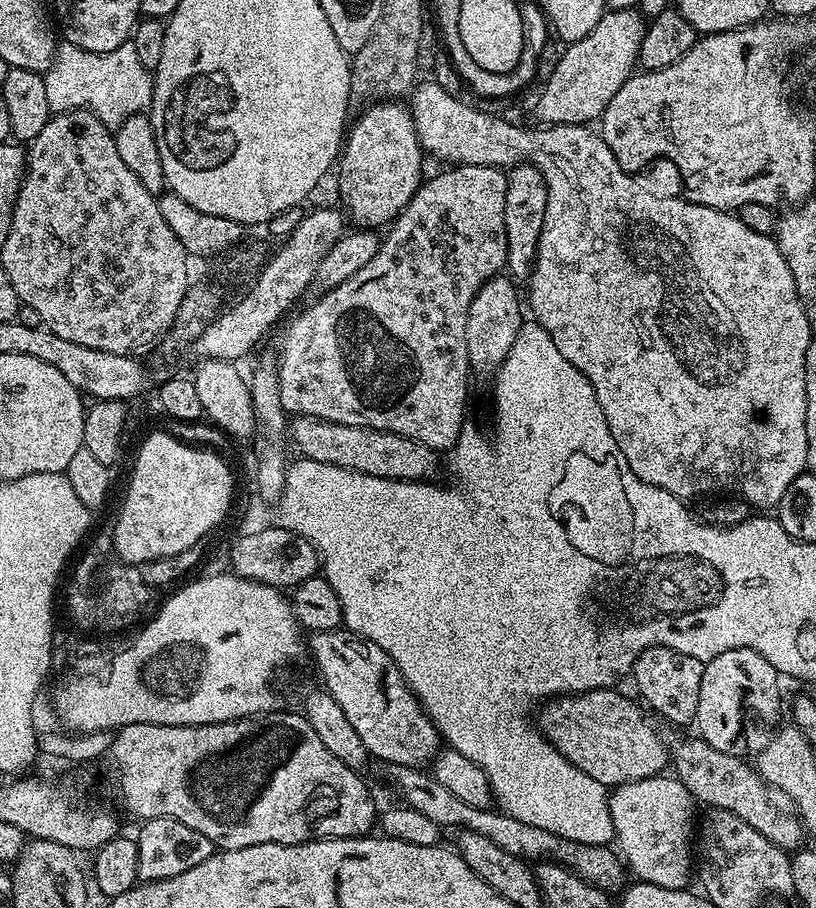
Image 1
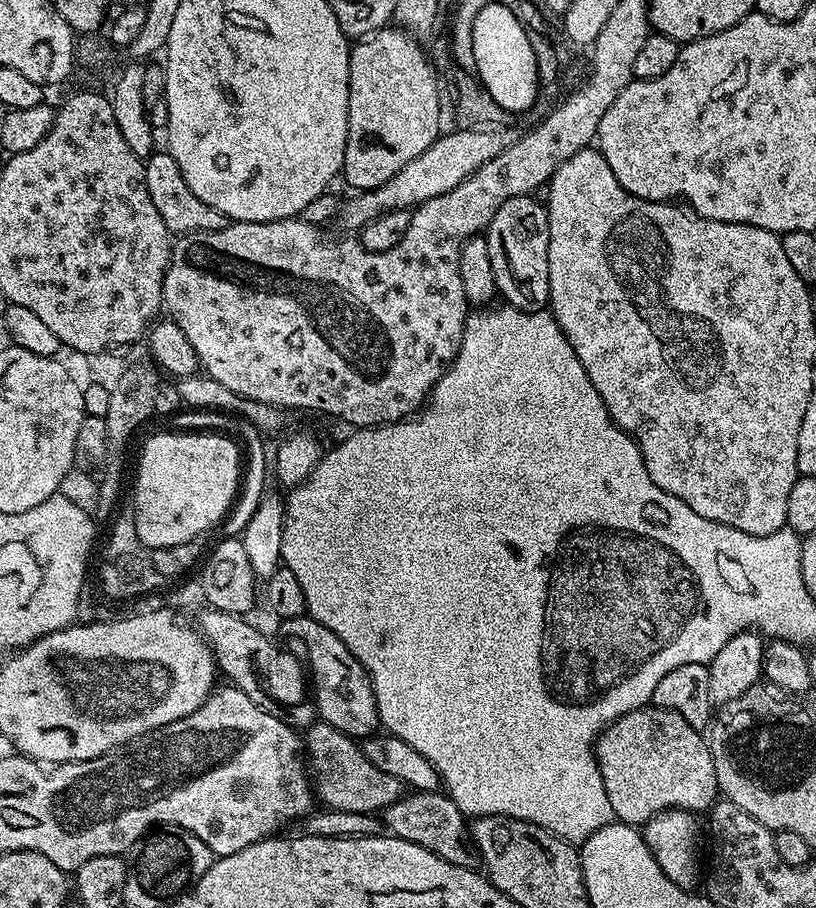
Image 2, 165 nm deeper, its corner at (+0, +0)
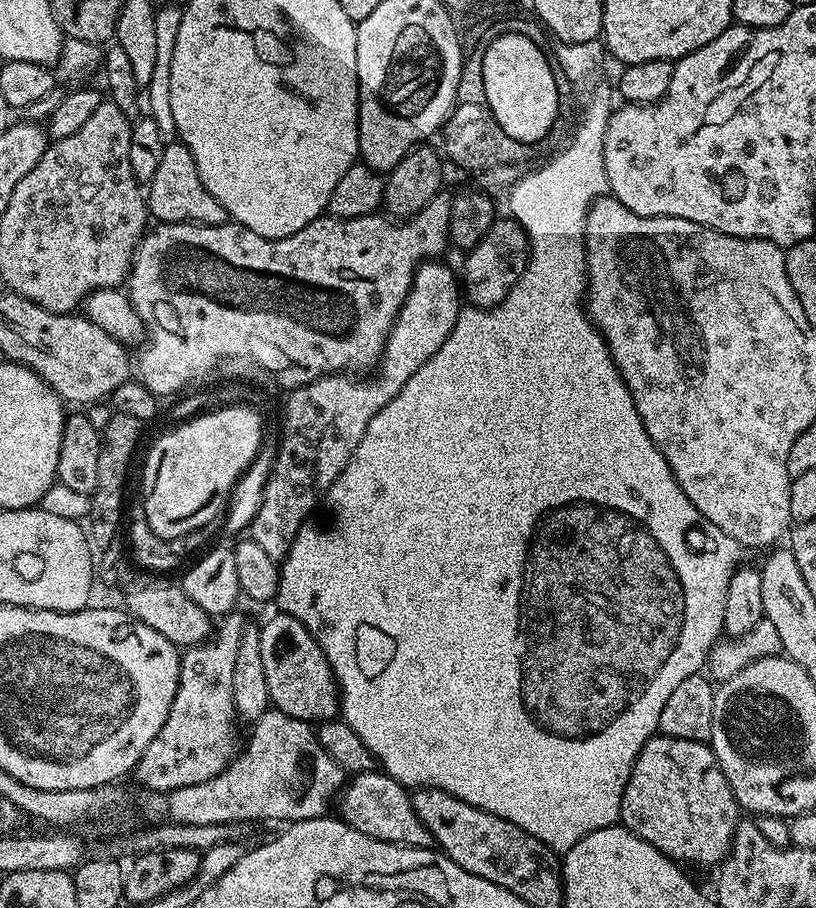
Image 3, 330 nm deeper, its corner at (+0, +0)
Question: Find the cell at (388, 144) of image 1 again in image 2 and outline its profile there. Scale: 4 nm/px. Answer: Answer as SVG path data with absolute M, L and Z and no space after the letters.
M385 26L365 36L351 45L350 62L350 98L348 99L348 133L346 134L346 154L342 180L352 190L367 190L390 182L410 158L418 158L426 146L441 135L440 128L440 88L436 85L438 72L429 59L429 53L420 49L421 41L413 33L405 32L399 26Z

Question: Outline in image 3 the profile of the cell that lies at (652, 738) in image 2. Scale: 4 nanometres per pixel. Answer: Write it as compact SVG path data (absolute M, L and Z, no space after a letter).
M655 735L642 746L632 767L626 790L622 794L619 823L629 828L638 838L650 842L662 855L670 856L677 862L689 860L692 864L719 865L728 855L732 835L742 819L742 809L736 803L734 794L722 774L707 743L686 738L670 738Z

